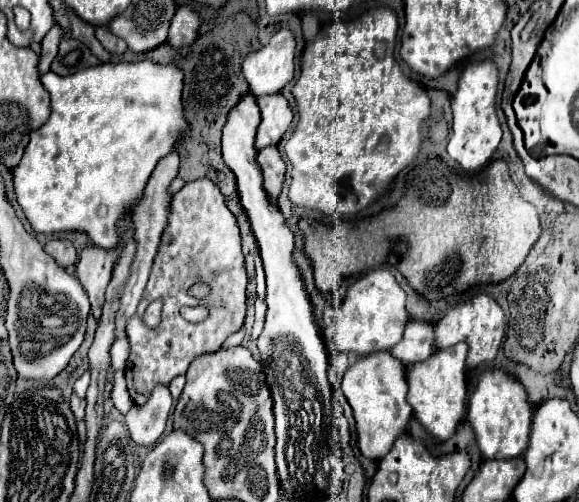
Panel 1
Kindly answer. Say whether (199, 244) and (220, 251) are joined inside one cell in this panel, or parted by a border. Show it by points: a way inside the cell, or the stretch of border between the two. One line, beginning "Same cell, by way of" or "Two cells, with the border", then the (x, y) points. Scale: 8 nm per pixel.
Same cell, by way of (207, 233)

